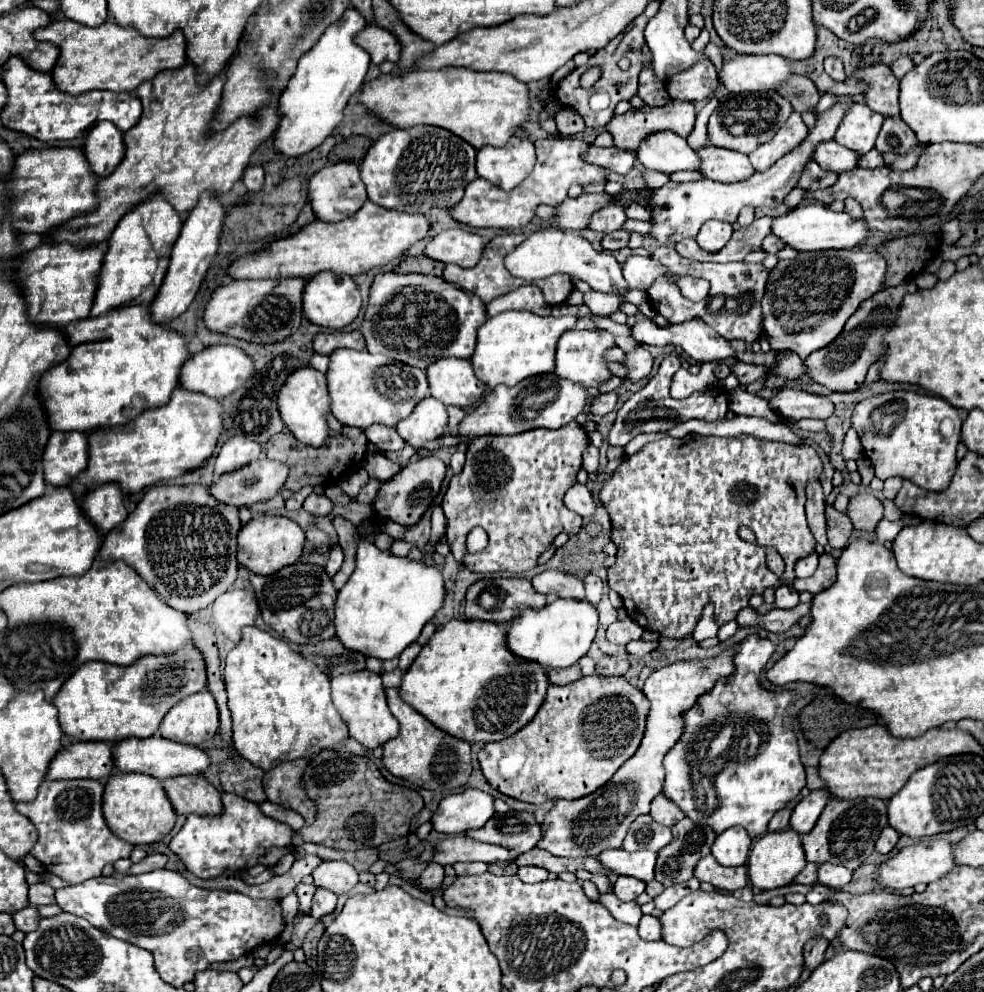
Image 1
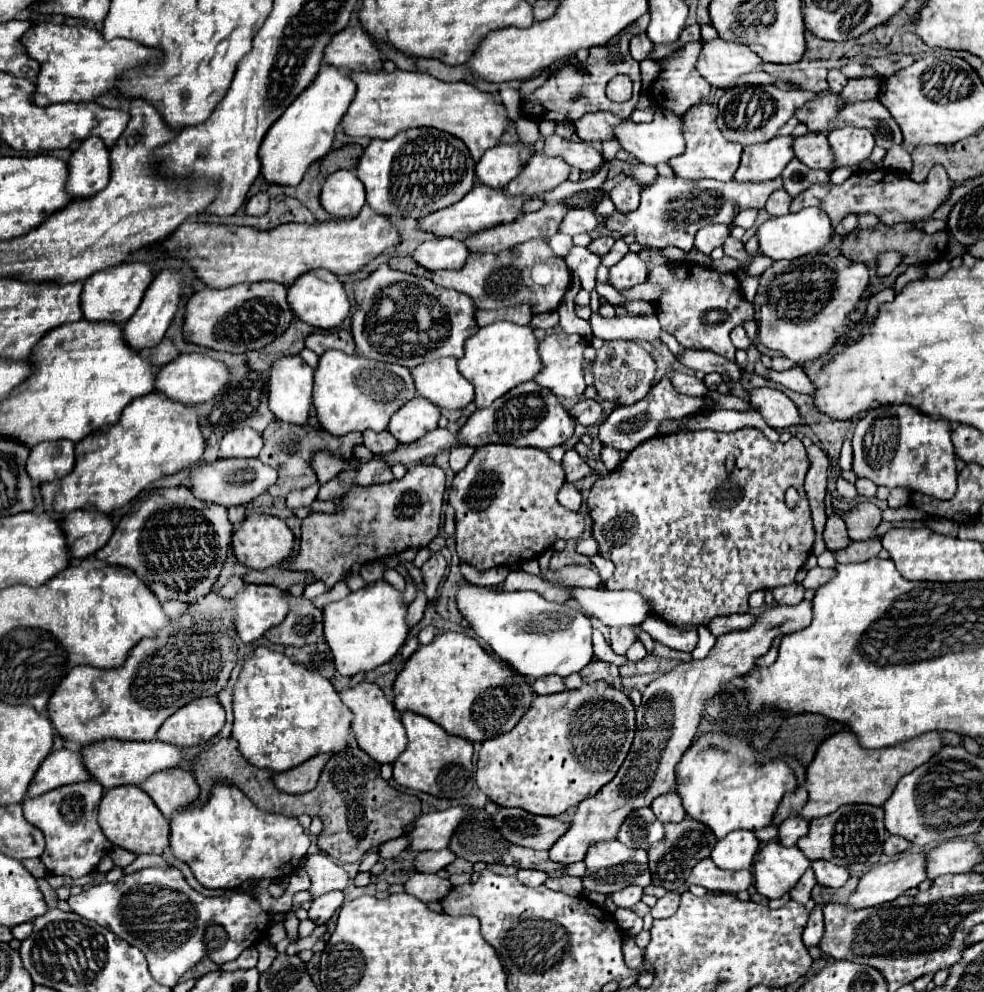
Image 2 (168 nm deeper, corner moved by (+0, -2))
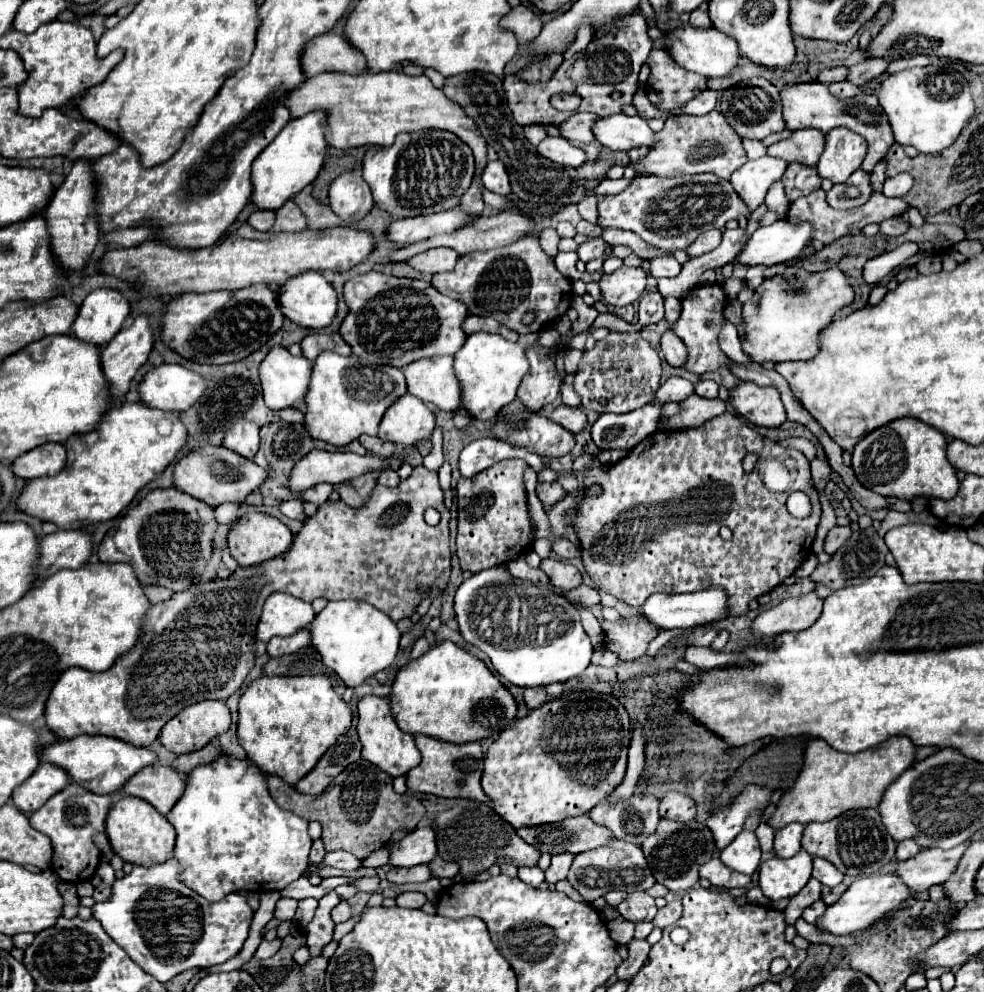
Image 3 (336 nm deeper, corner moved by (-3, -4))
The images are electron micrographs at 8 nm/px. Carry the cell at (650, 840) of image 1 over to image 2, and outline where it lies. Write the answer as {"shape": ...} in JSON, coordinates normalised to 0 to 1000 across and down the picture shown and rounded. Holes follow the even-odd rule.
{"shape":[[[662,815],[645,817],[635,831],[631,831],[627,847],[641,855],[653,855],[660,857],[662,851],[668,851],[676,845],[676,835],[672,829],[668,829]]]}

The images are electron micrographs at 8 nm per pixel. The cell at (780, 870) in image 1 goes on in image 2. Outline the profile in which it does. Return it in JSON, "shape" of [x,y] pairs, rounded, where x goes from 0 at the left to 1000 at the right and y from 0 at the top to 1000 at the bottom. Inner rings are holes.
{"shape":[[[790,847],[777,849],[765,869],[767,895],[779,905],[794,905],[810,891],[822,871],[810,853],[798,855]]]}

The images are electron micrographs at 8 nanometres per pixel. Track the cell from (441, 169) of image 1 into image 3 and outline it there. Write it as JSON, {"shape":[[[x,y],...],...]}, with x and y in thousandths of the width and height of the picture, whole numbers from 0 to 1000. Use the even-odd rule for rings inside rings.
{"shape":[[[453,131],[411,133],[402,137],[398,147],[376,147],[370,157],[370,181],[378,190],[382,208],[398,216],[398,220],[439,216],[465,208],[467,198],[480,185],[480,175],[480,151]]]}

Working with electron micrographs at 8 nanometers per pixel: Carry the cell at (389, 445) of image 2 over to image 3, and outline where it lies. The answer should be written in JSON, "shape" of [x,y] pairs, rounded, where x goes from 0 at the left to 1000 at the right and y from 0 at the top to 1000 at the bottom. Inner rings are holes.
{"shape":[[[366,440],[364,442],[366,444],[366,448],[374,454],[374,456],[378,456],[378,458],[382,458],[382,460],[398,460],[400,456],[402,456],[402,448],[398,448],[398,446],[390,446],[390,444],[386,444],[386,442],[380,442],[380,440]]]}

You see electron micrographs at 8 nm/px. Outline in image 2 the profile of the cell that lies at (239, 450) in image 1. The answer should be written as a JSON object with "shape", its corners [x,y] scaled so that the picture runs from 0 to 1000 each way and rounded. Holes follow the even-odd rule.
{"shape":[[[251,429],[233,433],[225,444],[225,462],[261,462],[267,452],[267,442]]]}

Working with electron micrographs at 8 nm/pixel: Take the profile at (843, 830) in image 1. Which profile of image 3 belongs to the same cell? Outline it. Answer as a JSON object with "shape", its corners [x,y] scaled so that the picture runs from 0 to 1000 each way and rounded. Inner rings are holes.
{"shape":[[[880,815],[880,817],[862,817],[848,827],[841,829],[825,829],[817,835],[815,843],[815,855],[825,861],[839,865],[846,869],[856,881],[862,883],[884,883],[892,879],[896,873],[907,869],[911,865],[911,849],[909,845],[900,839],[892,817]]]}

